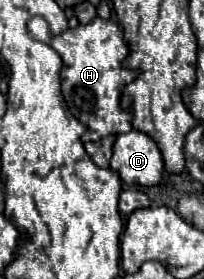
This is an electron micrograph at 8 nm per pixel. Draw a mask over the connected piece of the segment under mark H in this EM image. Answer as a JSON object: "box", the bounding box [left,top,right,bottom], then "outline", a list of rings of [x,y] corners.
{"box":[29,16,139,142],"outline":[[[99,16],[87,26],[77,26],[65,30],[61,36],[51,36],[43,18],[33,18],[29,22],[29,32],[33,38],[51,44],[63,58],[61,86],[63,98],[71,114],[87,128],[81,136],[83,142],[101,140],[109,134],[121,134],[131,130],[131,112],[121,108],[121,90],[125,84],[135,80],[139,72],[127,70],[121,62],[127,58],[129,46],[123,40],[123,32],[117,22],[101,20]]]}

